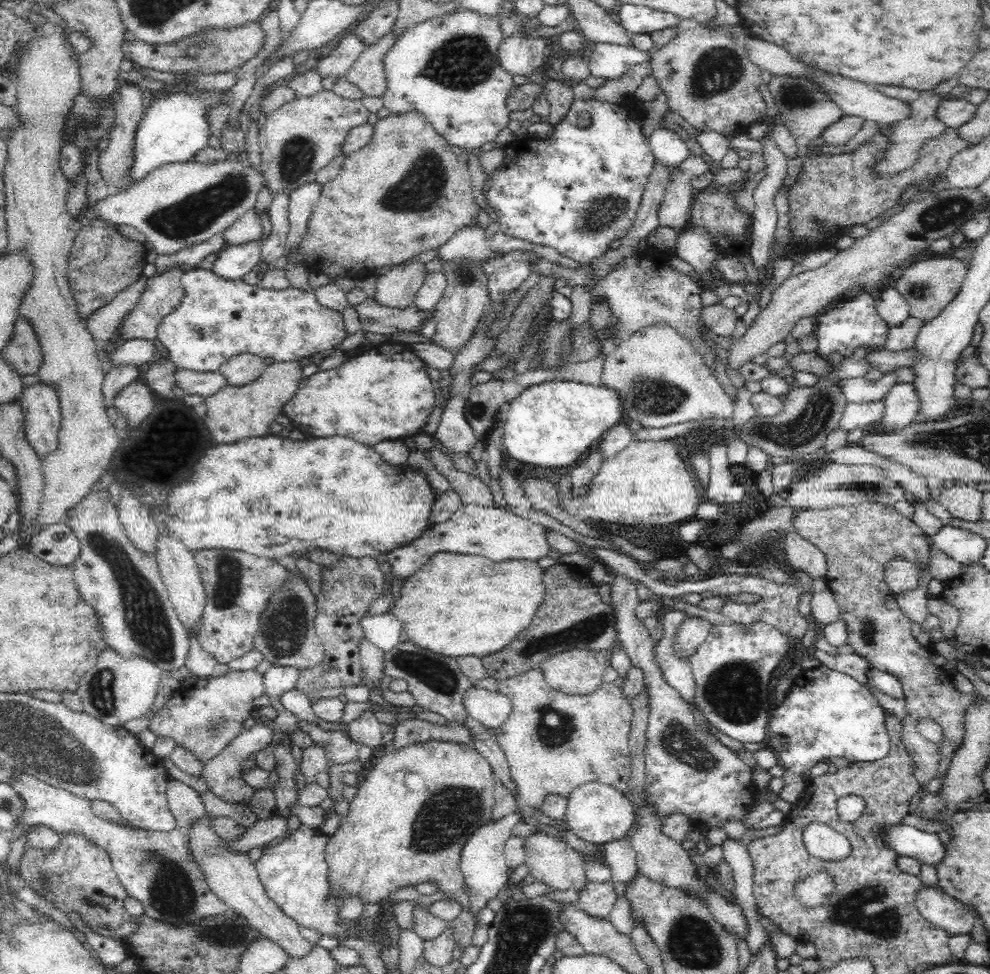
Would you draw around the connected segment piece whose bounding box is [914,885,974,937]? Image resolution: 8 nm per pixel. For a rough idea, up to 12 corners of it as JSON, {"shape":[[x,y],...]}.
{"shape":[[923,885],[914,905],[932,925],[971,936],[974,917],[948,893]]}

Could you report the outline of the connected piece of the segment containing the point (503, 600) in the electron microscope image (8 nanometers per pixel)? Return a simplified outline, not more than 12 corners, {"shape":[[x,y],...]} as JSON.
{"shape":[[440,552],[393,606],[409,640],[488,656],[532,624],[538,562]]}

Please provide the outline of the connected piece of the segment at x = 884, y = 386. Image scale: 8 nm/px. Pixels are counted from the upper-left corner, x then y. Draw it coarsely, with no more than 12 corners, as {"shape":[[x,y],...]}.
{"shape":[[886,373],[838,380],[848,403],[870,404],[896,384]]}

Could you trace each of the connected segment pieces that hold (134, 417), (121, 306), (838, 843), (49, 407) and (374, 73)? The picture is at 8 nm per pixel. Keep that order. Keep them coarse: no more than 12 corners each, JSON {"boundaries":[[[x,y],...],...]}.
{"boundaries":[[[134,380],[116,392],[112,404],[128,428],[152,412],[154,398]],[[149,277],[140,278],[86,318],[93,340],[115,338],[138,304]],[[828,825],[804,828],[810,858],[838,861],[850,841]],[[35,383],[20,397],[24,432],[43,457],[57,447],[58,385]],[[391,31],[367,46],[345,78],[364,96],[387,88],[384,56],[398,40]]]}

